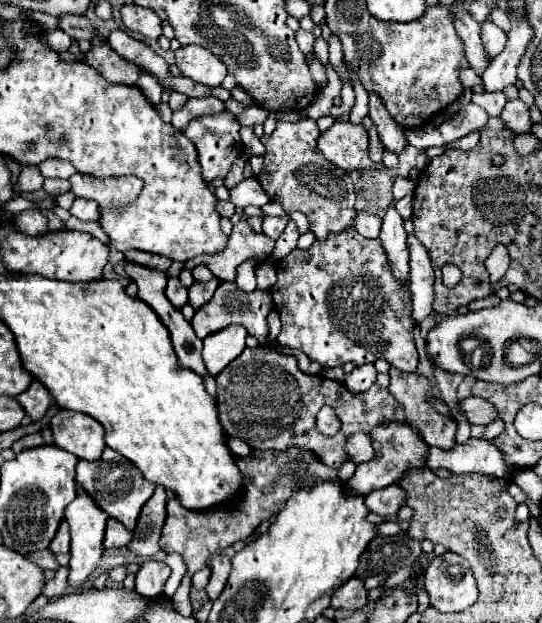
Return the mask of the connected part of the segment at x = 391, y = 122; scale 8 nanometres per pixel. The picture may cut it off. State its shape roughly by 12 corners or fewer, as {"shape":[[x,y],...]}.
{"shape":[[370,94],[370,114],[384,148],[402,154],[404,128],[388,114],[380,96]]}

